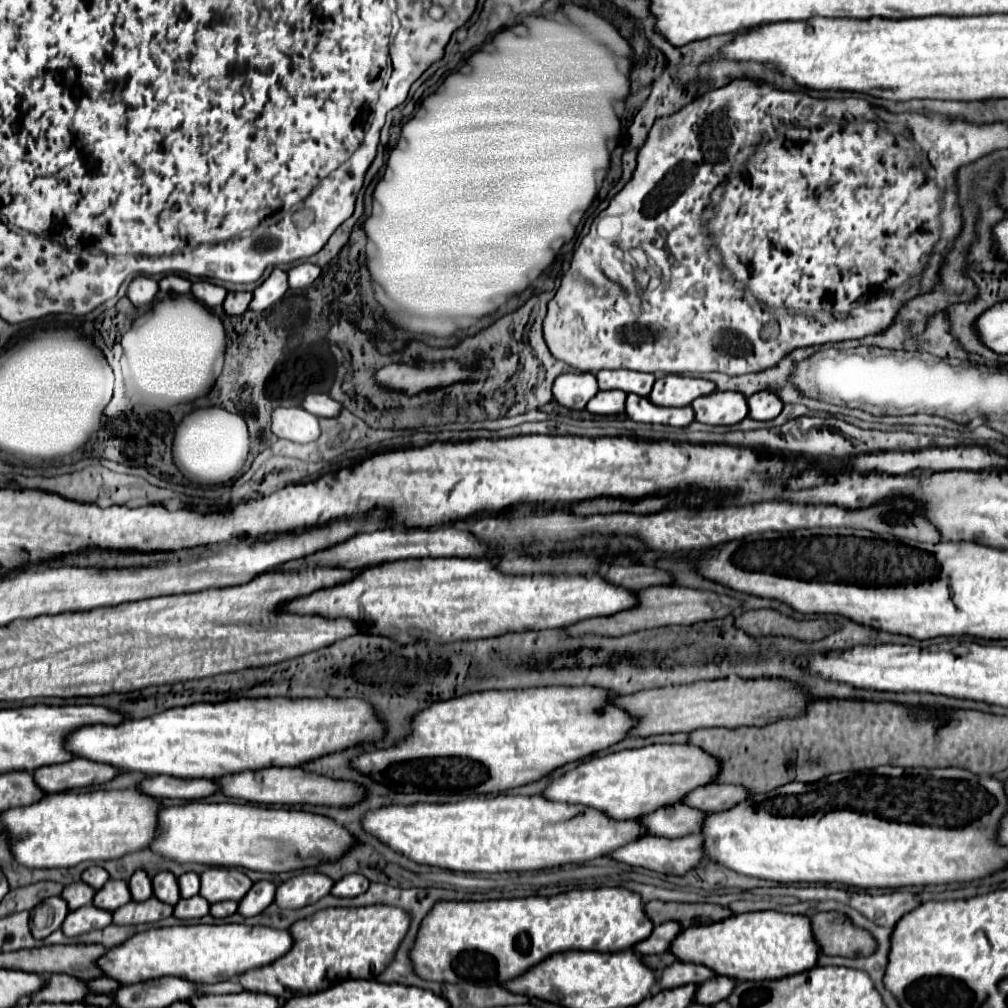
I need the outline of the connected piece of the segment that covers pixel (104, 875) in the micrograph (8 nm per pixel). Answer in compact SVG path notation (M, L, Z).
M89 867L87 871L83 871L83 875L81 875L81 879L87 883L87 885L91 885L95 891L99 891L107 881L109 881L109 873L103 869L103 867Z

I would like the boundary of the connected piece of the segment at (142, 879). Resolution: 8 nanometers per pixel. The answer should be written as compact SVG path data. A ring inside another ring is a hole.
M135 871L131 881L129 881L129 889L131 889L131 897L135 901L147 901L149 897L153 897L153 887L151 887L151 879L145 871Z

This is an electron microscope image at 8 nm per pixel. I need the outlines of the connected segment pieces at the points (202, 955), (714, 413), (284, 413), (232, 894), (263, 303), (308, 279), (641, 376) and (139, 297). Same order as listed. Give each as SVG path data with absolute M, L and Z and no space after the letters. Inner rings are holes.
M181 925L149 929L131 937L117 949L107 951L99 959L99 967L119 983L141 983L147 979L159 979L167 975L187 977L199 983L219 983L235 975L243 975L251 969L271 965L293 947L293 937L285 929L273 929L265 925Z
M715 391L691 403L695 419L707 425L735 425L749 413L747 399L737 391Z
M279 407L273 411L271 421L271 429L277 437L295 443L311 443L321 435L319 417L303 407Z
M213 867L201 873L201 897L205 897L209 903L227 899L241 901L251 885L253 881L239 869Z
M273 269L273 273L253 291L253 301L249 309L263 311L271 307L277 299L281 299L285 291L287 291L287 273L281 269Z
M299 263L293 269L289 269L289 287L291 289L303 289L309 287L317 277L321 269L313 263Z
M603 369L595 377L599 389L621 389L625 393L635 393L641 397L647 397L655 383L655 375L629 369Z
M135 277L127 291L127 297L135 307L149 305L155 295L157 295L157 281L151 277Z

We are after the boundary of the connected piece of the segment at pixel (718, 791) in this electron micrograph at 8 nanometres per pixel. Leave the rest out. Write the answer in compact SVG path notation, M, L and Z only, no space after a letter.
M709 783L703 787L693 789L683 797L683 803L695 809L703 809L713 813L715 809L727 809L727 805L733 805L735 801L743 801L747 797L747 791L739 785L719 785Z

